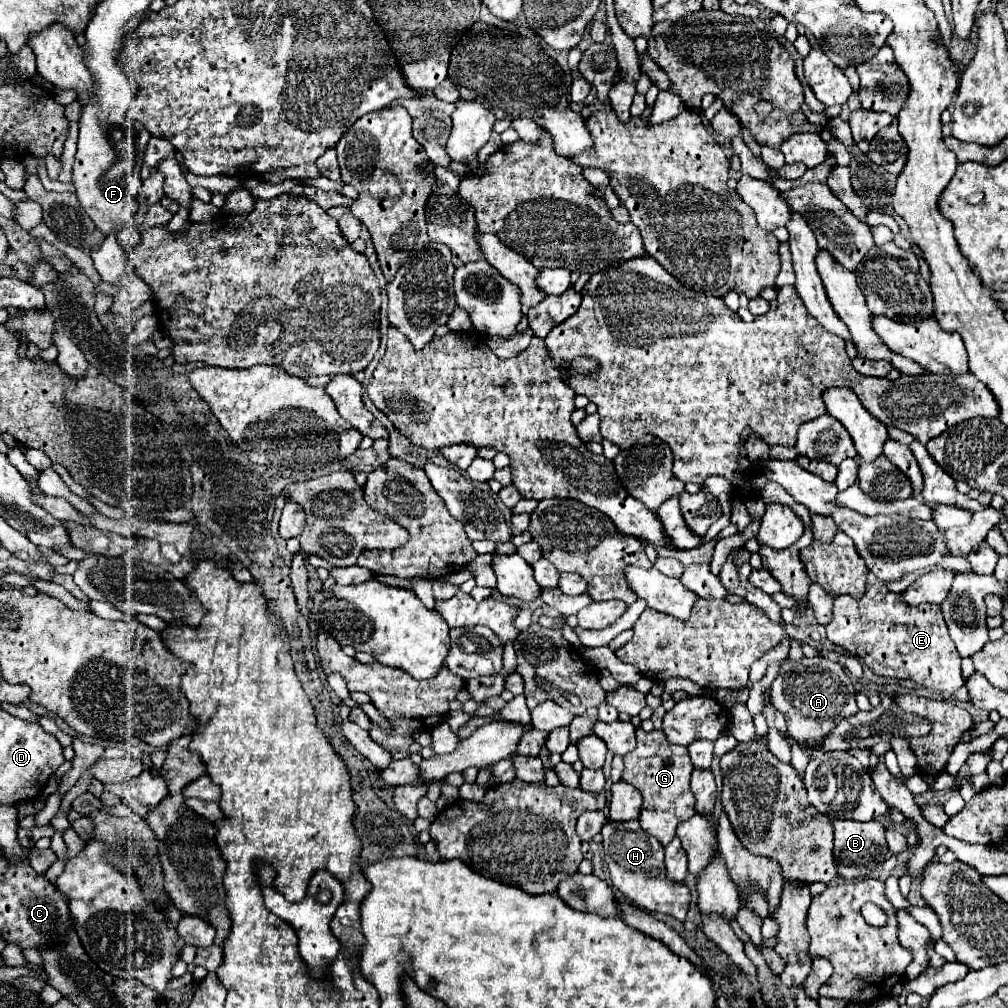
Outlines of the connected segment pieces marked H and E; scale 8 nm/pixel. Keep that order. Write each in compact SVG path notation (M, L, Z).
M607 819L603 829L603 851L605 863L611 871L613 887L619 889L629 901L637 903L637 907L649 913L665 913L679 921L685 919L689 909L689 889L683 883L675 883L667 879L665 863L663 863L663 845L655 841L649 833L643 833L639 821L611 821Z
M881 581L869 585L859 601L849 595L837 597L833 619L825 629L831 643L863 659L877 675L913 679L921 687L941 693L955 693L965 683L961 675L961 657L949 637L939 605L903 605L899 595L887 591L887 585Z

